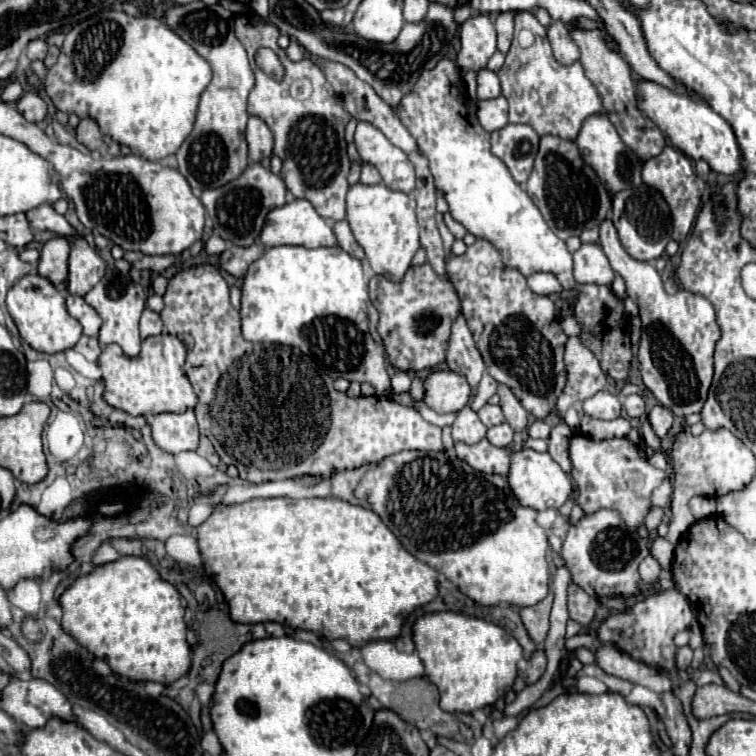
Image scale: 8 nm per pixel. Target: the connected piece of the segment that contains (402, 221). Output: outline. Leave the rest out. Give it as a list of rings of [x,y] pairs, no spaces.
[[[356,182],[354,186],[350,186],[346,202],[346,220],[350,222],[358,244],[366,252],[370,268],[392,282],[400,282],[412,264],[412,256],[420,248],[414,198],[400,190],[390,190],[384,182],[374,186],[362,186],[362,182]]]

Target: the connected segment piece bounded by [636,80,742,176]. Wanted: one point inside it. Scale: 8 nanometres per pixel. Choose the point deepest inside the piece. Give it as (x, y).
(699, 132)

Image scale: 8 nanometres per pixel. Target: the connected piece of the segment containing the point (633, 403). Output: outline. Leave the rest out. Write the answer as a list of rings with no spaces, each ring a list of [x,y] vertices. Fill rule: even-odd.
[[[630,394],[630,396],[624,400],[624,408],[626,408],[626,412],[628,412],[630,418],[642,418],[644,412],[646,412],[644,400],[642,400],[642,396],[638,396],[638,394]]]

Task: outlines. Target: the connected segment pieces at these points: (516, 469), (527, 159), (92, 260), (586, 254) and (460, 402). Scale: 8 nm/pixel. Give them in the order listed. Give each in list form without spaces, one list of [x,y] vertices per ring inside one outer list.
[[[522,448],[514,452],[514,458],[510,460],[508,484],[512,492],[516,494],[518,502],[534,510],[560,508],[568,500],[568,494],[570,494],[570,476],[552,460],[550,454],[540,454],[530,448]]]
[[[508,124],[492,134],[492,152],[508,166],[512,178],[524,184],[532,172],[540,136],[528,124]]]
[[[78,238],[70,252],[68,292],[86,296],[86,292],[96,286],[104,274],[106,262],[100,258],[98,250],[92,248],[84,238]]]
[[[582,244],[574,252],[574,280],[578,284],[610,286],[616,272],[598,244]]]
[[[432,370],[424,378],[424,402],[436,412],[458,412],[470,402],[470,386],[452,370]]]

